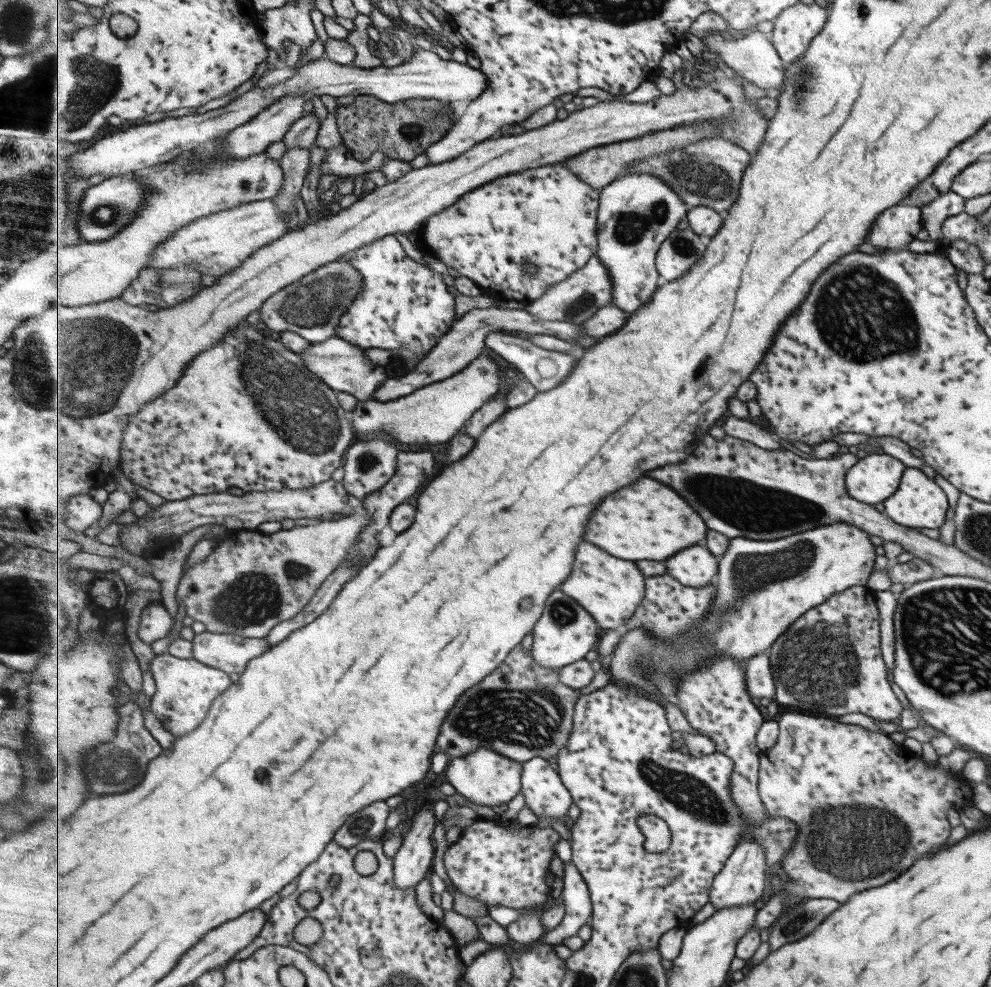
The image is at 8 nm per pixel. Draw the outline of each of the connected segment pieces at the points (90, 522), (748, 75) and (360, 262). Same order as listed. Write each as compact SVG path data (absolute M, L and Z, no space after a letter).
M81 494L67 503L67 517L64 522L75 534L85 534L99 527L98 521L103 517L103 513L103 504L95 502L89 494Z
M755 31L739 39L725 39L722 32L709 34L703 43L709 51L719 56L727 65L727 68L737 70L743 79L750 81L761 89L773 88L782 92L783 84L786 83L785 62L780 58L770 35Z
M393 234L359 247L351 254L351 264L361 272L365 283L335 332L355 346L390 351L393 355L385 364L387 372L405 360L422 361L458 321L456 296L449 292L444 275L407 256Z

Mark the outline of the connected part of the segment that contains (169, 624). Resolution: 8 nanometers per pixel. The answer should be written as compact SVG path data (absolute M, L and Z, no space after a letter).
M148 603L140 614L138 638L146 644L153 644L173 630L174 621L170 607Z

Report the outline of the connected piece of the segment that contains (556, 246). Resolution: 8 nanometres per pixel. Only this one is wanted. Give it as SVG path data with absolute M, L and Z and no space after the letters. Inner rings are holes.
M565 161L553 163L508 174L471 190L454 205L425 222L421 229L421 243L445 265L475 282L483 294L498 301L517 300L530 305L551 286L577 273L598 254L599 207L600 192L576 176ZM525 262L535 265L535 274L523 270Z

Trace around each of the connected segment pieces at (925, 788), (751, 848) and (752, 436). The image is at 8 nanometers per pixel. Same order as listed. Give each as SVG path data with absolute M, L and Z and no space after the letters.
M789 711L783 713L778 723L780 724L780 735L777 744L763 752L764 759L760 765L759 777L759 794L768 813L773 817L781 815L783 818L791 819L799 825L799 838L795 840L793 850L787 854L785 862L783 862L783 869L789 876L789 882L783 884L782 894L775 894L771 896L770 900L759 911L757 916L757 929L766 928L771 929L779 917L785 912L785 897L789 895L797 895L801 900L814 898L831 898L837 902L844 903L847 898L853 896L858 891L861 891L869 884L873 886L881 886L881 882L889 882L891 878L899 876L903 870L907 870L907 866L913 864L915 858L919 858L919 854L925 852L935 852L941 842L947 840L949 836L949 824L945 820L945 812L949 808L961 808L963 806L972 806L970 798L969 787L966 787L964 780L955 778L953 772L947 770L939 770L937 764L930 765L922 760L921 756L913 754L901 743L897 744L889 739L888 735L877 733L877 731L868 731L867 729L855 724L843 724L838 722L835 718L828 716L818 716L816 714L808 714L807 712L797 713Z
M745 834L743 842L737 844L735 852L730 856L730 860L726 862L725 868L715 877L715 882L711 887L710 903L716 910L723 908L735 908L735 906L749 906L755 904L763 898L765 894L765 886L767 886L767 858L765 858L765 850L761 848L761 844L751 838L751 834Z
M731 416L729 419L725 419L721 426L727 434L753 442L753 444L763 447L765 450L783 451L779 438L773 432L763 429L763 427L753 423L751 420Z

